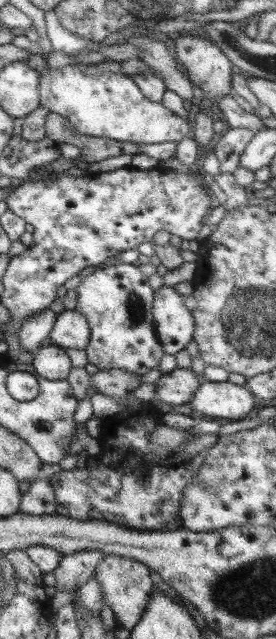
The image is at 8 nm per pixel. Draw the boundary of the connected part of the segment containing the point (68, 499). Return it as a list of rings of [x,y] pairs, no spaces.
[[[106,369],[99,370],[91,376],[91,385],[96,388],[98,393],[109,395],[119,399],[123,411],[116,415],[103,419],[102,433],[110,439],[99,437],[98,441],[104,451],[102,455],[96,457],[97,465],[93,468],[83,468],[82,470],[60,470],[51,477],[48,477],[51,488],[54,489],[54,505],[58,514],[63,517],[74,518],[79,521],[89,520],[104,520],[112,524],[118,525],[122,523],[126,527],[132,527],[136,531],[158,531],[165,527],[170,521],[179,521],[180,509],[183,508],[185,485],[195,477],[198,476],[197,471],[186,470],[192,462],[192,457],[189,457],[183,447],[200,434],[192,434],[189,429],[188,438],[176,449],[167,450],[160,448],[148,442],[149,434],[156,429],[157,426],[162,425],[160,416],[162,412],[154,403],[138,401],[131,397],[131,393],[140,385],[138,379],[141,375],[138,373],[130,373],[126,369]]]

